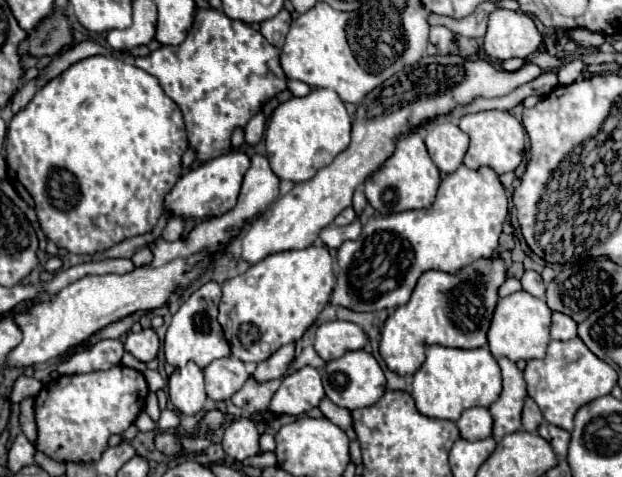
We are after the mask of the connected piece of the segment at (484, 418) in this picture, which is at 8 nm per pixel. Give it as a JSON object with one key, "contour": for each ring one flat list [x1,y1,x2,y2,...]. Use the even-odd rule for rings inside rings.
{"contour":[[486,407,466,409,456,425,460,429,460,437,466,441,478,441,492,435,492,417]]}

